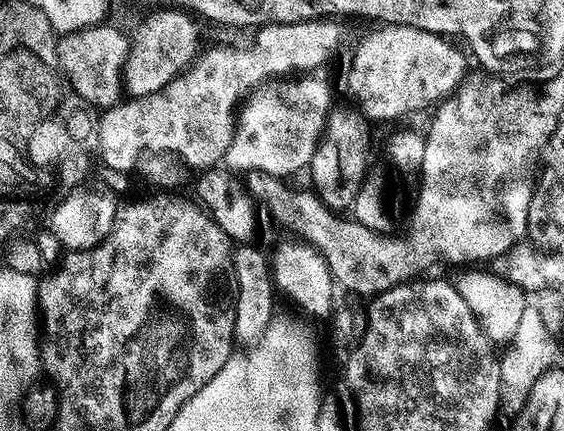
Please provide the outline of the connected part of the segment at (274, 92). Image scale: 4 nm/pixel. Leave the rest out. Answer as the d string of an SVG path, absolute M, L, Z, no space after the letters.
M311 74L273 80L252 91L238 113L234 138L226 150L224 165L233 172L261 170L268 172L269 175L286 178L292 177L291 174L301 170L306 171L311 165L313 152L319 145L319 141L313 134L313 116L317 116L317 108L321 108L323 100L325 100L323 96L317 98L315 94L315 79Z

